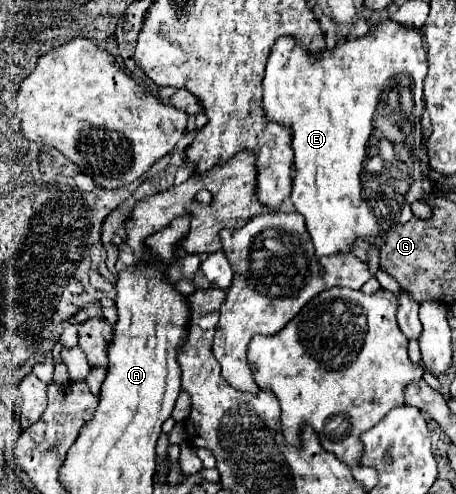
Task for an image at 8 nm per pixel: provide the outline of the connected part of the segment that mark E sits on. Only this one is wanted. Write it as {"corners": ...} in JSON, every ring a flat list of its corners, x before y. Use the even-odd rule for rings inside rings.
{"corners":[[382,19,366,37,358,39,346,39,342,45,336,45,334,49,322,49,320,53,308,51,304,45,296,43,292,37,280,37,272,49,266,63,266,75,264,75,264,111,270,121,284,123,292,127,292,149,294,149,294,165,298,167,298,175,294,179,292,187,292,203,298,213,304,215,308,233,312,237,312,243,316,247,316,255,334,255,334,253,348,253,356,239,382,235,392,223,406,223,412,219,411,205,420,199,424,191,431,191,432,181,435,187,436,181,422,175,420,160,413,161,412,172,414,179,406,201,400,207,398,217,390,217,390,223,378,219,374,211,368,207,364,197,360,195,360,175,364,169,364,153,366,145,372,133,372,121,376,113,376,103,380,103,380,97,384,91,390,91,392,87,410,87,412,99,416,103,416,113,406,113,413,127,414,153,419,154,421,149,421,118,424,111,423,106,423,84,424,77,428,71,426,61,426,49,422,45,422,29,404,27,402,23,394,23,392,19]]}

